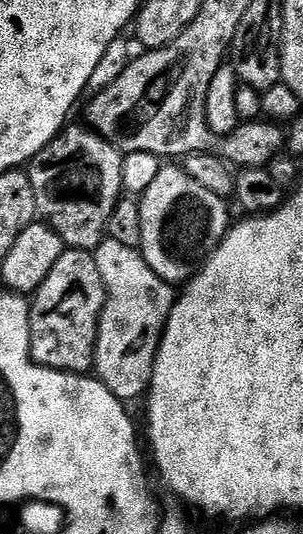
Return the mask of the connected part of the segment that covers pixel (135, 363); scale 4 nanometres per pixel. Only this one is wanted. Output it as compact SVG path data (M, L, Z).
M104 244L99 247L97 256L107 300L99 318L93 370L99 381L115 396L130 402L139 396L141 398L151 385L156 352L175 298L173 294L168 294L170 285L149 268L139 250Z

